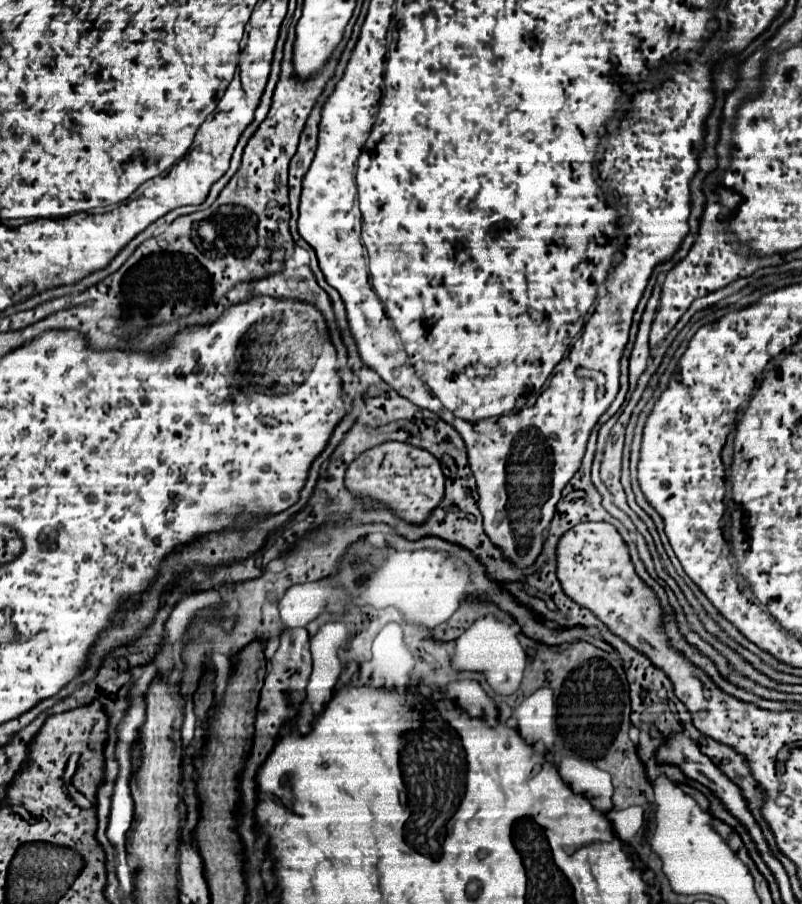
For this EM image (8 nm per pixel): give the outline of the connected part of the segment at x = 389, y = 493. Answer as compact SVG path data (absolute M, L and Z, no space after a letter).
M384 443L352 461L346 471L346 487L360 497L388 505L406 521L422 523L442 499L444 473L440 461L426 449L412 447L410 443Z

